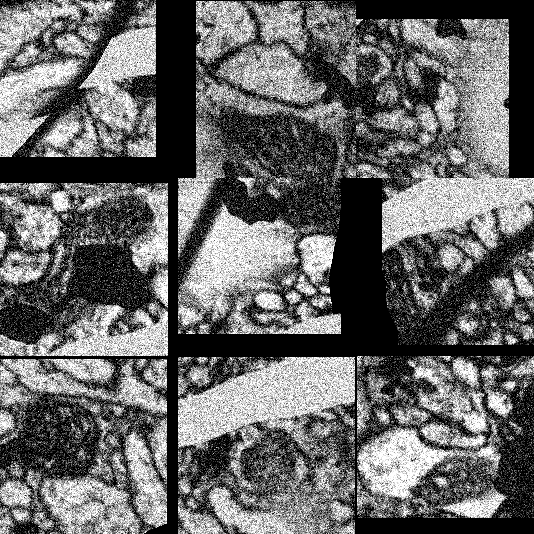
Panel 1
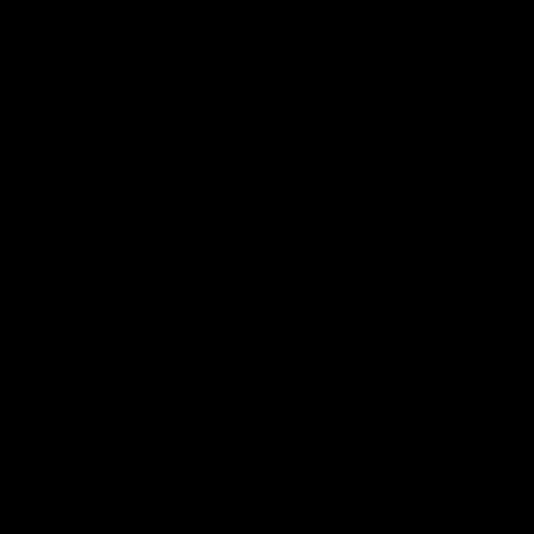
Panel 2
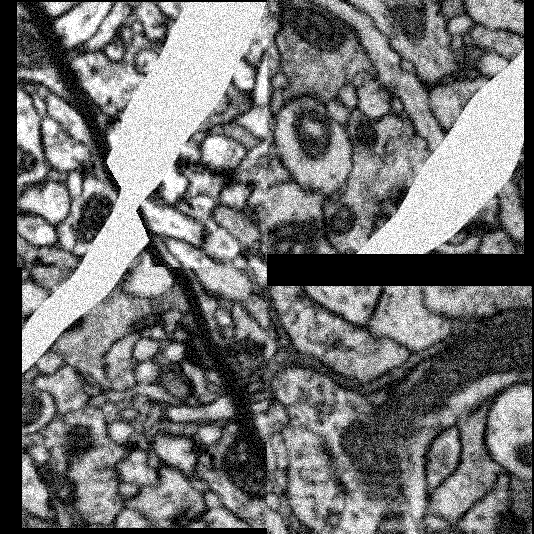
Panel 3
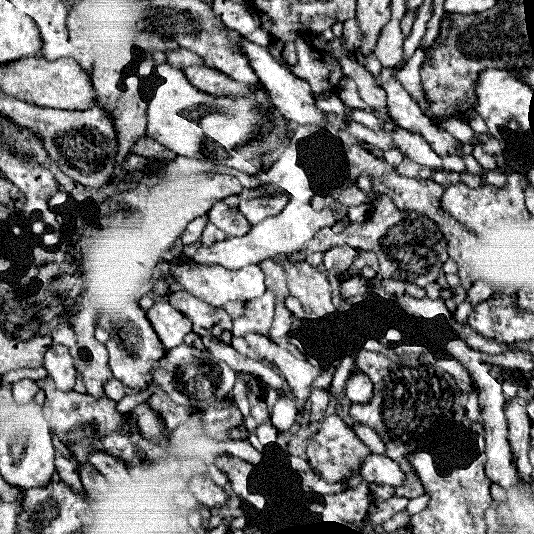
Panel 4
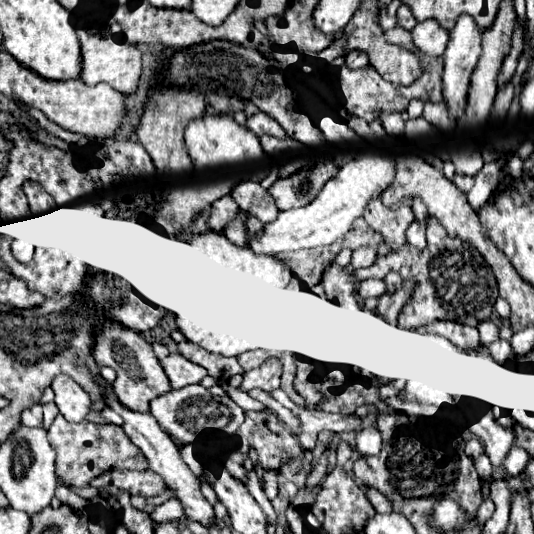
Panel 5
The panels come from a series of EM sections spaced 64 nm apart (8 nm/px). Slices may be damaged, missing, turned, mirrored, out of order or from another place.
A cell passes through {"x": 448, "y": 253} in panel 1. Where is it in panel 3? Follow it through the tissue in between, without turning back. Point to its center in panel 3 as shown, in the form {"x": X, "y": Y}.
{"x": 341, "y": 113}

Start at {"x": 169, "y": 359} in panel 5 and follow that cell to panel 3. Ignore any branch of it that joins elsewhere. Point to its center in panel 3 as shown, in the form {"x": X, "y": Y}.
{"x": 491, "y": 65}

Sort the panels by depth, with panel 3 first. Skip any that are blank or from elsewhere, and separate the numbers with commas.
3, 5, 4, 1

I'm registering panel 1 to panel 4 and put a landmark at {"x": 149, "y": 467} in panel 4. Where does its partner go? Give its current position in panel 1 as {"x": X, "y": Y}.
{"x": 530, "y": 296}

